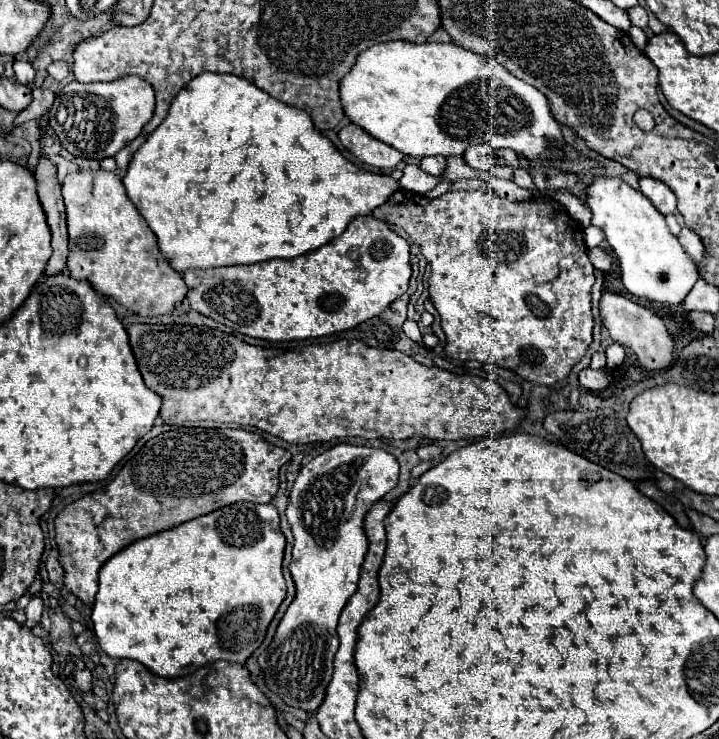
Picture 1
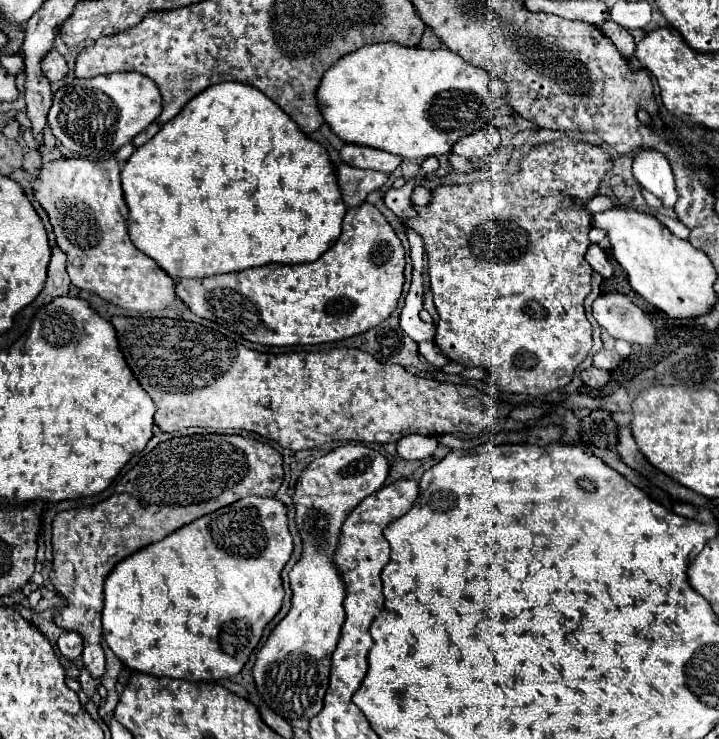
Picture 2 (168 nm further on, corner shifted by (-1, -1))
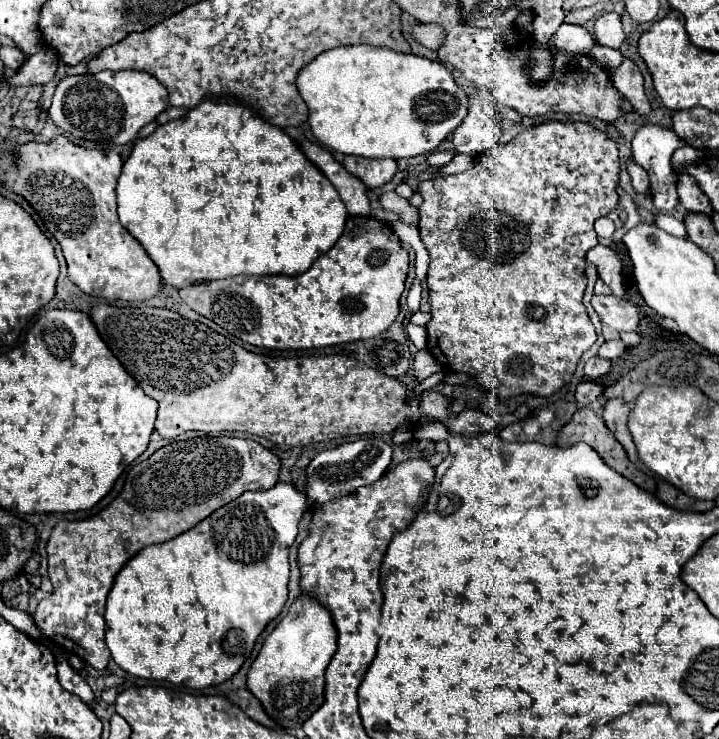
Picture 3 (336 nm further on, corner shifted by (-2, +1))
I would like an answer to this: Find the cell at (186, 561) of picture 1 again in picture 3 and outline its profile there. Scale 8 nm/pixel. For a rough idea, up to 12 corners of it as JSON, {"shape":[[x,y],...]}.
{"shape":[[245,492],[107,596],[127,674],[229,680],[287,602],[307,494]]}

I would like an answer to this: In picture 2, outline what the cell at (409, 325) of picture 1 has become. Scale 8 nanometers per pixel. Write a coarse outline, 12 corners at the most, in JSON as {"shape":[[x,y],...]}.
{"shape":[[422,342],[420,354],[434,366],[442,368],[448,358],[434,342]]}

